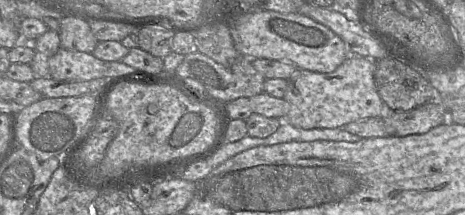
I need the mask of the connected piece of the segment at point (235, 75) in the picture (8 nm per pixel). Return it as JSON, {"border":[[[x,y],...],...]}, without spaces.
{"border":[[[198,51],[187,54],[177,67],[175,76],[198,91],[210,94],[227,105],[237,98],[250,98],[264,92],[265,77],[254,68],[249,57],[240,53],[230,66],[224,66]]]}

